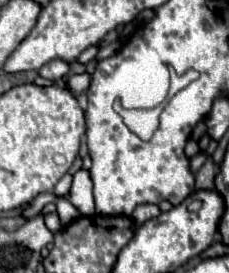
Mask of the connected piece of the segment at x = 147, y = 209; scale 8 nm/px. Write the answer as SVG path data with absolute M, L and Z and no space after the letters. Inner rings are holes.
M141 204L141 206L135 208L135 212L131 214L131 218L139 226L139 224L143 224L143 222L155 218L155 216L159 216L159 214L161 214L161 210L159 210L157 204Z

